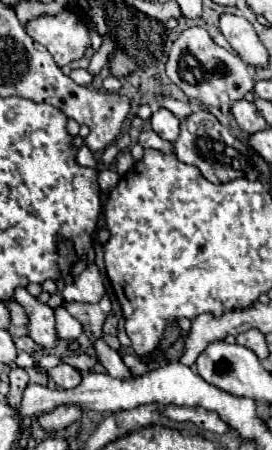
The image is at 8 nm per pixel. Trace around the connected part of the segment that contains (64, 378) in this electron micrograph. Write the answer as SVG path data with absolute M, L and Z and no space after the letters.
M59 364L59 366L51 368L49 376L61 388L75 388L79 384L79 370L69 364Z

